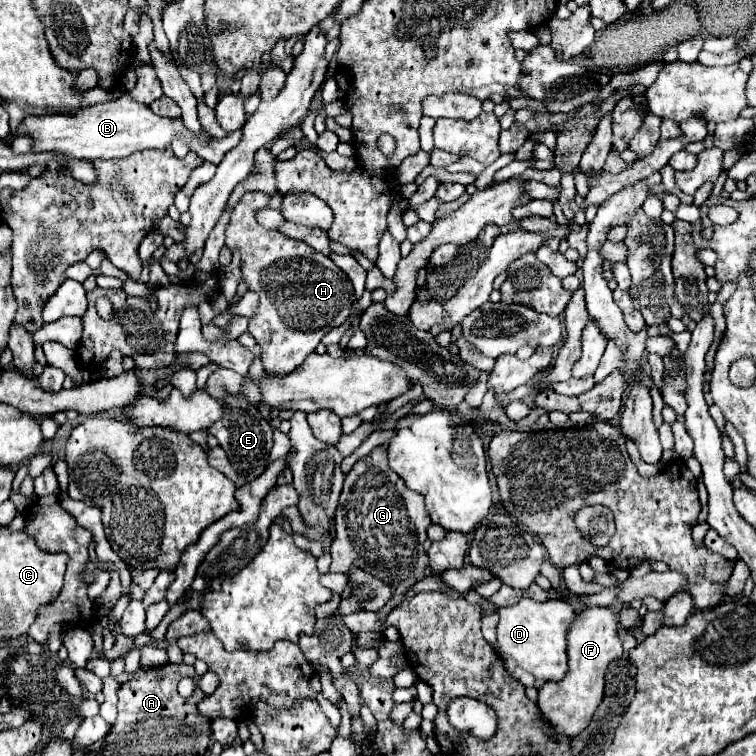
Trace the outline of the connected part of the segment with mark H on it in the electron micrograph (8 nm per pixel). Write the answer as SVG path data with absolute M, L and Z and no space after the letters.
M247 192L239 200L239 204L231 210L231 220L225 230L225 246L231 252L241 254L241 274L247 282L249 290L259 296L257 312L249 320L249 332L255 336L257 344L261 346L261 362L263 370L273 376L287 376L297 366L303 364L303 360L315 352L321 338L335 326L339 326L351 312L353 304L353 286L345 272L333 264L329 256L323 256L319 252L313 252L305 242L285 238L281 232L273 232L257 224L255 214L257 210L263 210L269 206L271 194L265 192Z

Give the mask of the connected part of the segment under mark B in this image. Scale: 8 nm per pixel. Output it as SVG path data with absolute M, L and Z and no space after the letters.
M123 94L113 102L81 108L75 116L67 116L67 114L27 116L21 124L21 130L33 138L33 148L39 152L55 150L55 152L65 152L75 158L87 158L87 160L125 158L137 150L147 150L147 148L165 150L171 146L173 136L179 134L185 138L191 152L197 152L197 156L213 162L216 166L241 140L241 130L237 130L237 132L229 132L225 138L207 138L207 142L201 142L201 134L189 132L181 118L161 118L153 114L149 106L135 102L129 94Z

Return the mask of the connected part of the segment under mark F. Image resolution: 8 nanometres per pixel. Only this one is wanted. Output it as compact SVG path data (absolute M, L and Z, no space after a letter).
M585 604L583 612L579 612L569 626L567 632L567 656L569 656L569 670L561 682L545 684L539 690L537 706L545 720L549 720L557 732L565 736L577 736L589 726L593 712L603 700L603 686L605 686L605 672L609 662L621 656L621 640L617 636L619 616L605 606Z

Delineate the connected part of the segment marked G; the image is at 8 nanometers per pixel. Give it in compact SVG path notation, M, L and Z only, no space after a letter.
M375 446L369 456L361 458L351 472L345 476L343 490L339 496L339 506L335 512L337 522L337 536L331 544L331 572L347 572L351 566L359 566L381 580L385 584L393 586L393 602L397 602L409 588L415 586L417 580L423 578L423 570L427 568L429 560L423 550L423 542L427 540L427 526L431 524L431 518L423 506L423 496L405 488L405 482L387 466L387 446Z

